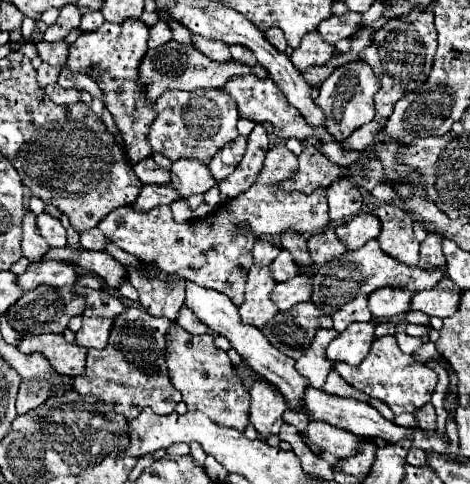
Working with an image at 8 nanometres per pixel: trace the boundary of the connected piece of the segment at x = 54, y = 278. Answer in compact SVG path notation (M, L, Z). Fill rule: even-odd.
M39 262L39 264L29 264L27 270L17 276L17 286L21 290L33 290L35 286L49 284L49 286L73 286L75 284L75 268L67 262Z

